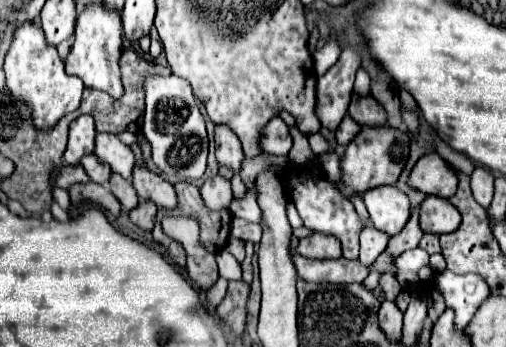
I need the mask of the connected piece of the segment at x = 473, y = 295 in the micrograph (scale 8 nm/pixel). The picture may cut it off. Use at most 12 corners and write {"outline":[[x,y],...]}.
{"outline":[[442,271],[434,285],[464,329],[486,295],[474,273]]}

